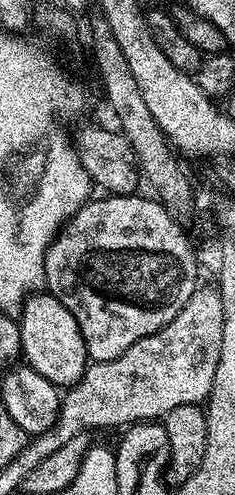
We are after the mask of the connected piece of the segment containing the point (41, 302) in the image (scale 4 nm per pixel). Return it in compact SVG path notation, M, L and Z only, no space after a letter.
M39 291L27 298L20 311L20 335L25 364L44 375L44 379L59 387L69 387L82 380L88 364L84 335L80 335L72 311L49 291Z

